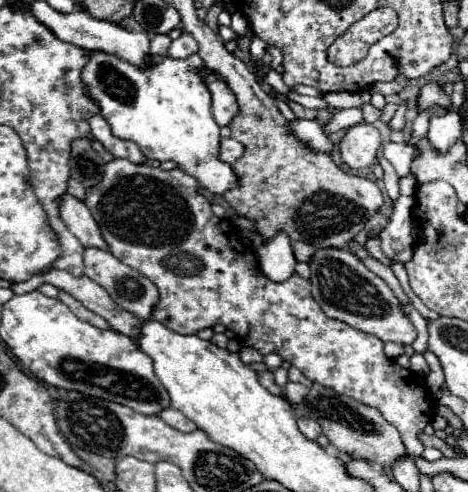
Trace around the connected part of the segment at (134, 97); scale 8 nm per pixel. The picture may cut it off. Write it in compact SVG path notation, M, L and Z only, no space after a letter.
M90 53L88 67L84 67L84 83L88 83L88 93L100 105L100 115L110 123L112 133L120 139L134 141L148 159L156 161L174 161L180 171L194 177L202 189L208 189L214 195L224 195L238 187L238 175L230 163L220 159L220 127L210 111L210 91L200 79L198 67L204 67L204 61L198 55L188 59L172 57L150 57L150 67L140 71L130 63L108 53Z

